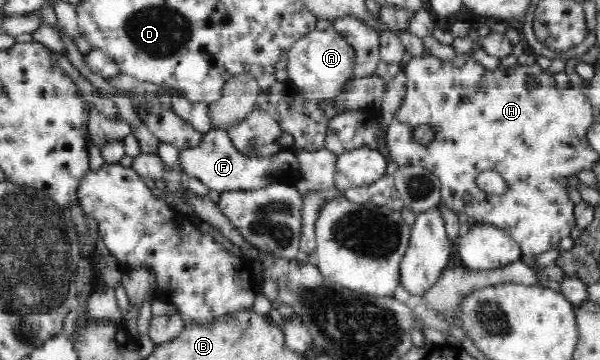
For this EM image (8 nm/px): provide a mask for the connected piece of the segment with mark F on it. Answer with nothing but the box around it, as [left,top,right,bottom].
[179,129,303,192]

